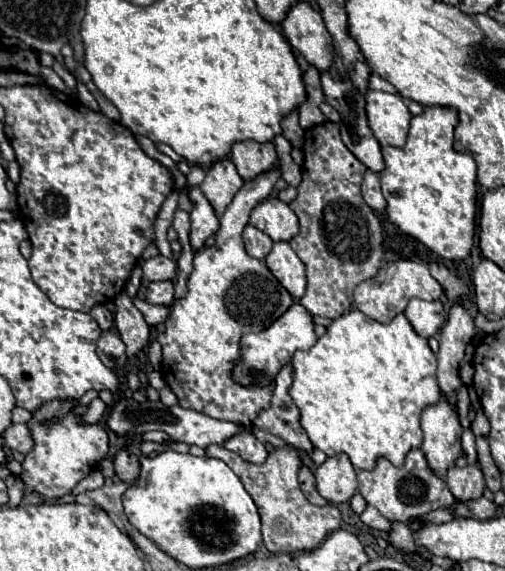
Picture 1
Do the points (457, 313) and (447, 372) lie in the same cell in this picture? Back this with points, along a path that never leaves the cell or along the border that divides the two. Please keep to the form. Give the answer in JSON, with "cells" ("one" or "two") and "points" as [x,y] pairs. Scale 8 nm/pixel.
{"cells":"one","points":[[444,343]]}

